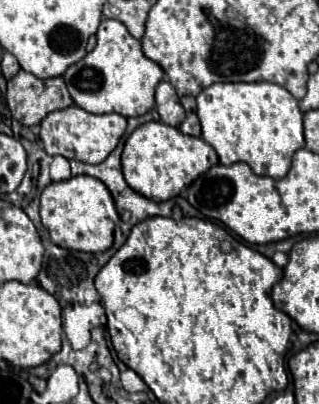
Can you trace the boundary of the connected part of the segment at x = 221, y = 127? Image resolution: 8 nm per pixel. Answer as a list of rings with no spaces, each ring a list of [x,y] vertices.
[[[215,83],[215,85],[209,85],[207,89],[203,89],[199,95],[197,95],[197,115],[199,115],[199,121],[201,121],[201,129],[203,129],[203,139],[217,151],[219,155],[219,161],[223,165],[233,165],[233,163],[247,163],[257,175],[269,175],[273,179],[283,179],[291,167],[291,157],[297,149],[303,147],[303,113],[299,111],[299,103],[295,101],[295,97],[283,89],[281,85],[275,85],[275,83]]]

